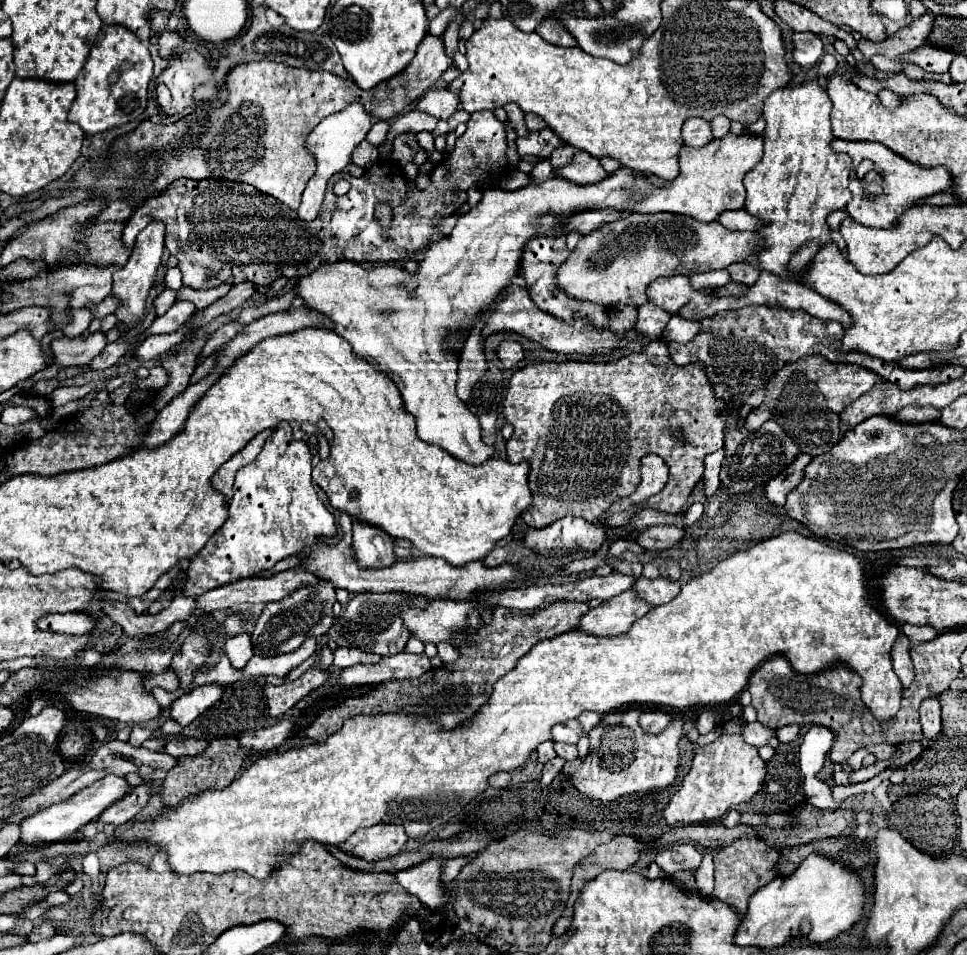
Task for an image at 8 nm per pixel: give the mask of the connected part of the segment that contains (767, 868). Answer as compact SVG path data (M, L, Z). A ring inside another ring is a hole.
M742 835L728 847L720 847L714 855L714 877L716 877L716 887L712 897L728 903L736 913L744 915L748 907L748 899L754 891L770 883L772 879L778 877L776 865L780 861L780 851L776 847L766 845L764 839L752 837L752 835Z

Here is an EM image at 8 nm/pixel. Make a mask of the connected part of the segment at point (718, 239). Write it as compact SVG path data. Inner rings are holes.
M630 213L626 219L618 223L608 223L598 231L582 237L570 257L558 267L556 271L556 287L564 291L572 299L592 301L602 307L616 307L616 305L634 305L640 307L646 301L646 287L658 277L672 277L672 275L694 275L706 273L712 269L724 269L732 263L746 261L748 255L758 253L762 249L762 239L754 231L730 231L722 227L718 221L704 223L686 215L676 213Z

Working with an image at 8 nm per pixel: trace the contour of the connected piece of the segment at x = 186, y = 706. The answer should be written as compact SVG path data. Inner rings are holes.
M202 685L190 693L184 693L170 705L170 719L180 723L182 727L190 725L200 713L212 707L222 697L222 693L224 689L220 685Z

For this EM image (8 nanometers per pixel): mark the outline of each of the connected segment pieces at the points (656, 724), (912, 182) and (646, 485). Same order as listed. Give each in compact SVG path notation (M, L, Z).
M646 711L640 715L638 719L640 727L646 731L646 733L660 733L666 729L666 725L670 723L670 715L668 713L662 713L662 711Z
M834 139L832 147L838 153L848 153L854 167L858 167L860 161L864 161L864 159L872 161L874 171L884 179L884 195L878 195L874 199L865 197L862 183L857 177L849 183L852 201L846 205L846 209L854 221L858 221L866 227L890 227L892 223L896 223L896 217L902 215L914 201L950 189L950 175L944 167L934 167L934 169L918 167L918 165L902 159L900 155L894 155L894 151L890 151L888 147L882 147L880 143L854 143L854 141Z
M646 455L642 459L640 471L642 471L642 483L638 485L638 489L630 497L622 499L622 503L610 507L610 513L624 511L624 509L630 509L632 505L638 505L638 503L646 501L648 497L656 495L658 491L662 491L662 487L666 485L668 467L666 467L666 463L658 455Z

